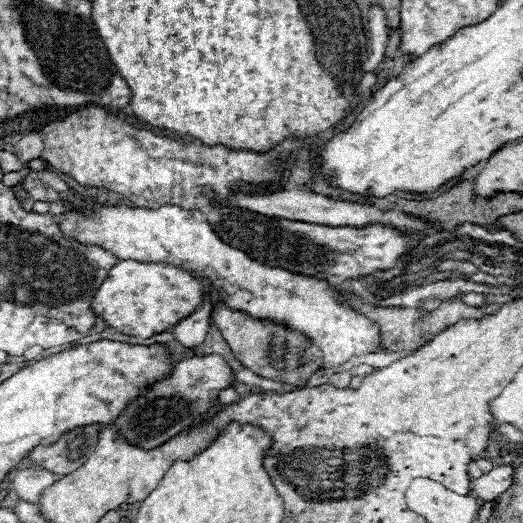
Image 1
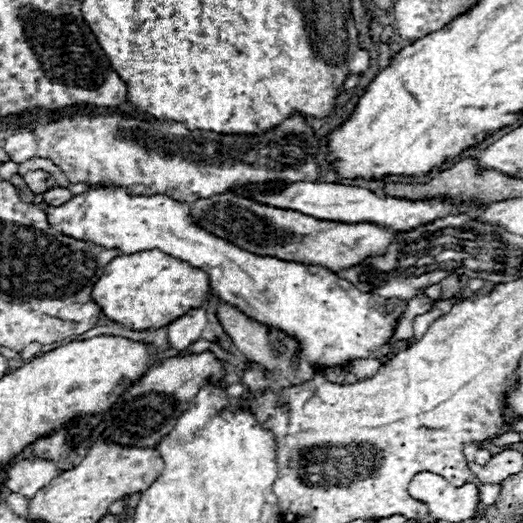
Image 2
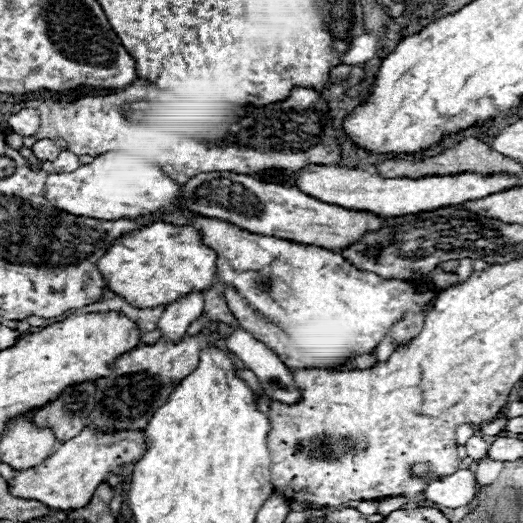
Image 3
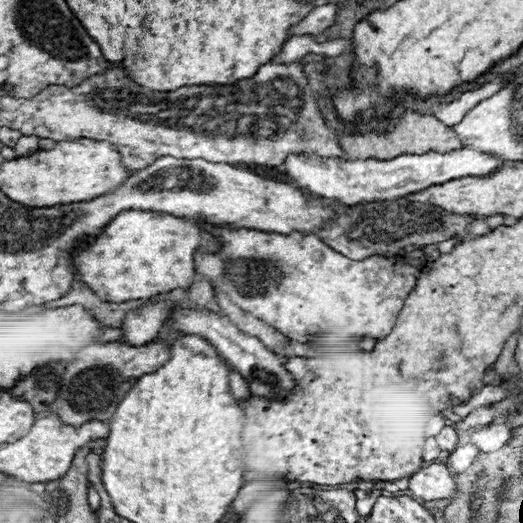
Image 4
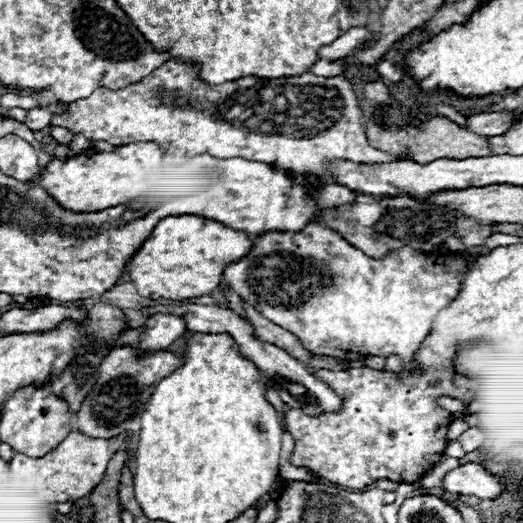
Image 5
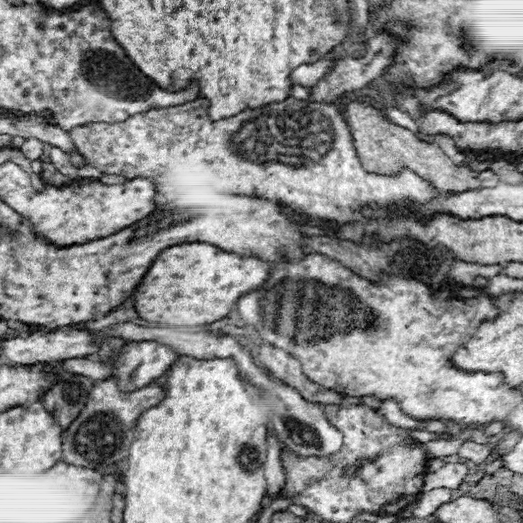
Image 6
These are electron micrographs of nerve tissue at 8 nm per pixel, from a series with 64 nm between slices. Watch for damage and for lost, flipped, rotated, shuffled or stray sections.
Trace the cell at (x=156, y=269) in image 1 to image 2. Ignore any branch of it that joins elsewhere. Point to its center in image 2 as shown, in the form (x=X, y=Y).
(x=147, y=289)

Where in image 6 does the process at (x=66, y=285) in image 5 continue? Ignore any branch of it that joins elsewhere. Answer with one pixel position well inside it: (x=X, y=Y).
(x=2, y=274)

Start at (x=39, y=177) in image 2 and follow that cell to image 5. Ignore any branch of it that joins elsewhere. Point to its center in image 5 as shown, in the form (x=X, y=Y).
(x=62, y=136)

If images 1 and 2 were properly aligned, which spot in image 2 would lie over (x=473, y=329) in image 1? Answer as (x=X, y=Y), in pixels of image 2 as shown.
(x=468, y=317)

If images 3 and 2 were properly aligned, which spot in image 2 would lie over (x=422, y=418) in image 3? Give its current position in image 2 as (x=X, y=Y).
(x=427, y=434)

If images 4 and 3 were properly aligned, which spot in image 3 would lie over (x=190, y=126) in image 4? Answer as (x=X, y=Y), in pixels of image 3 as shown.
(x=221, y=139)

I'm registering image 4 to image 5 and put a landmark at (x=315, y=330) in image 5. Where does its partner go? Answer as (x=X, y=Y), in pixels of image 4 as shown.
(x=297, y=322)

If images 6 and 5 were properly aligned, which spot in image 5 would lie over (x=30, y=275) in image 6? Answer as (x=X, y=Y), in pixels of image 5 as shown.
(x=39, y=247)

